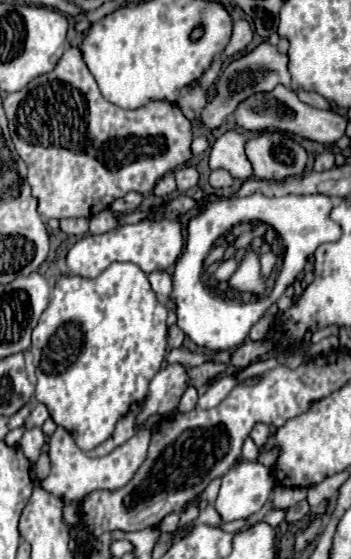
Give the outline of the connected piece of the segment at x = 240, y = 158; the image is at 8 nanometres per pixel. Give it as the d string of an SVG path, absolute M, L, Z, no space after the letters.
M226 131L220 135L210 151L210 169L226 169L232 177L244 181L252 175L252 167L248 165L244 153L246 135L238 131Z

